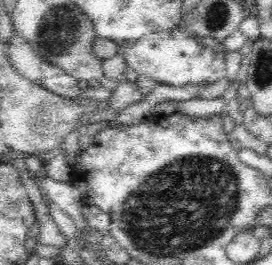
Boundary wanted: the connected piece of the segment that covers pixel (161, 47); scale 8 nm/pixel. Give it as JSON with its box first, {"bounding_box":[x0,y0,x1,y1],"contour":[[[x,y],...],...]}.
{"bounding_box":[124,28,227,84],"contour":[[[177,28],[161,30],[139,38],[136,42],[127,44],[124,55],[131,67],[139,75],[152,77],[158,84],[192,84],[194,82],[207,82],[213,84],[227,75],[224,56],[220,47],[212,49],[200,45],[196,39],[184,30]]]}

